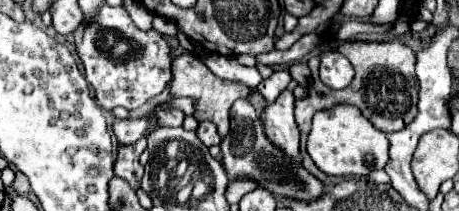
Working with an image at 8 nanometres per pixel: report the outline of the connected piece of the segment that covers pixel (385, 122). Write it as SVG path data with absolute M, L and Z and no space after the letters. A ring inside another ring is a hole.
M351 41L351 43L339 43L337 51L345 55L353 69L355 77L349 87L341 91L329 89L319 79L319 59L313 55L309 59L311 69L311 85L305 99L295 101L295 119L301 129L301 133L311 131L311 119L315 111L331 109L339 103L355 105L363 111L363 115L381 131L393 133L395 129L403 129L407 121L415 119L417 109L417 93L419 93L419 81L415 77L415 53L401 41L387 41L387 43L363 43L363 41Z

